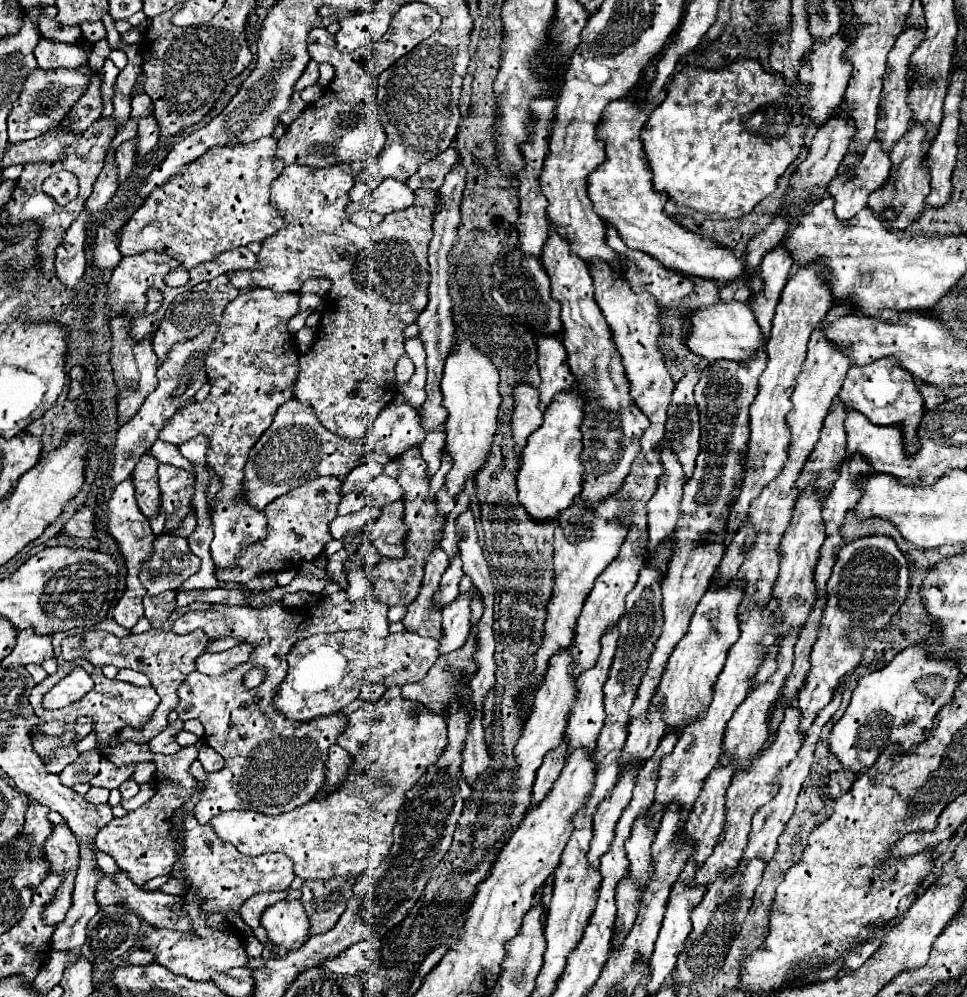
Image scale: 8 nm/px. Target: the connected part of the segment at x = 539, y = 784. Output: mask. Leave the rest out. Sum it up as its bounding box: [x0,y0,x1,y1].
[532,741,566,805]

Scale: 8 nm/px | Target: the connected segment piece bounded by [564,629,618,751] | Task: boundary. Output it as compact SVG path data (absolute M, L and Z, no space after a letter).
M610 629L604 637L602 637L602 653L598 657L598 663L584 671L576 681L578 681L578 699L574 701L574 707L570 709L570 719L568 719L568 729L566 729L566 739L570 743L570 751L574 747L586 747L586 751L592 751L596 747L596 737L600 735L600 729L604 725L604 703L602 703L602 687L608 679L608 671L614 659L614 651L616 651L616 641L618 641L618 629Z

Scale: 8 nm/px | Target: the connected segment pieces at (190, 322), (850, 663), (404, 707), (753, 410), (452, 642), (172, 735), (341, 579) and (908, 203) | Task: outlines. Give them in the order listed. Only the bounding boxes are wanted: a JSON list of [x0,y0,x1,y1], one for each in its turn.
[[152,275,238,363],[798,535,908,733],[210,687,446,879],[726,265,832,545],[440,595,470,655],[150,719,182,755],[326,533,364,591],[868,123,930,229]]

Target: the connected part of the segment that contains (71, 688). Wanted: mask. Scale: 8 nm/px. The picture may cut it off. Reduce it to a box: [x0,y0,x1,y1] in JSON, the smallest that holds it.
[44,669,94,709]

